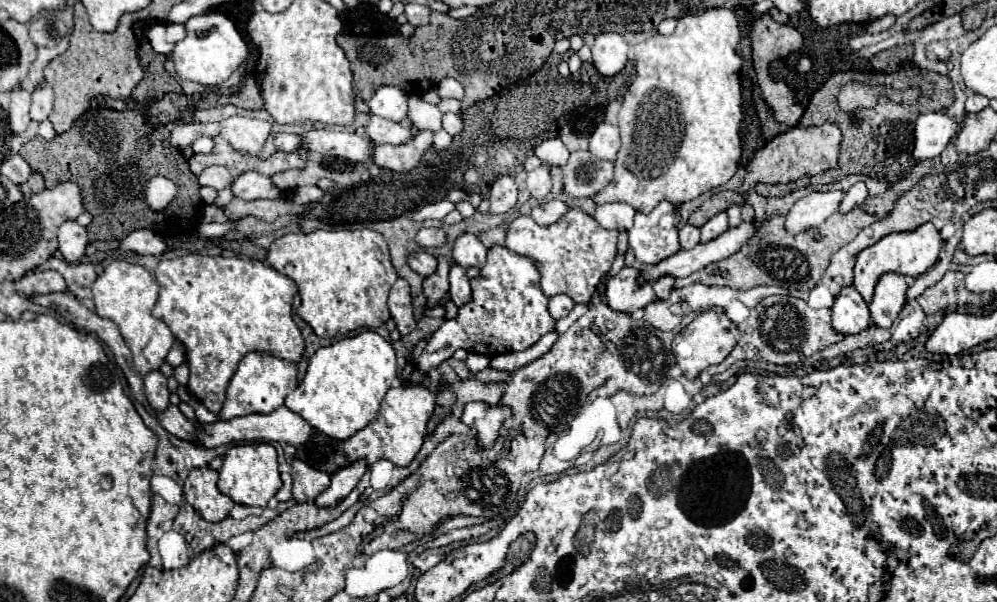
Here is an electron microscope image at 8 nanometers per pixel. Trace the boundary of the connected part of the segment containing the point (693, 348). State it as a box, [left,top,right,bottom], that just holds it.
[673,310,739,380]

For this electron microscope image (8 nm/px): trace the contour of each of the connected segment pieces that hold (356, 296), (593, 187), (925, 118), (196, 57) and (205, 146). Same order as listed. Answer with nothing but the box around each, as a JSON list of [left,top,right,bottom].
[[267,230,397,338],[563,152,613,198],[913,112,961,160],[171,12,249,86],[193,136,215,154]]

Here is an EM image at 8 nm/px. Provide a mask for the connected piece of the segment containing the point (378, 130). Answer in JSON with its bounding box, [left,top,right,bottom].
[365,116,413,144]

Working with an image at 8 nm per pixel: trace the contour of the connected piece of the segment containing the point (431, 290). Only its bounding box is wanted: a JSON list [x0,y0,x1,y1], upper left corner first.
[423,258,449,308]

